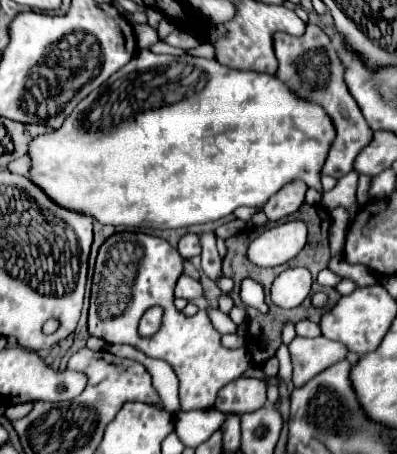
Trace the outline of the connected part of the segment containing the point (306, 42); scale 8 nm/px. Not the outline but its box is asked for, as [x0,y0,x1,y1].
[274,23,372,179]

